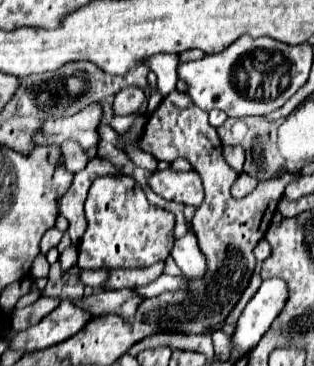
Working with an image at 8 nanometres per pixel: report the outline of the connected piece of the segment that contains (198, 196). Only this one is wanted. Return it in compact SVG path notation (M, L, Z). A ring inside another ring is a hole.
M174 169L154 171L148 177L148 185L154 193L164 197L166 201L176 201L192 207L200 207L200 203L204 201L202 181L194 169L186 173L180 173Z

